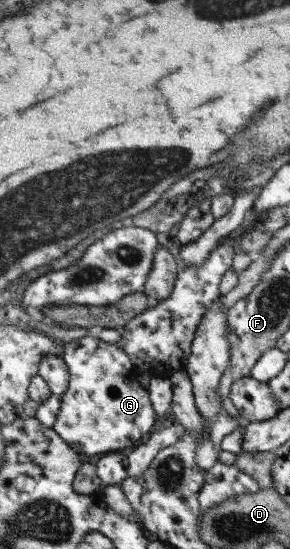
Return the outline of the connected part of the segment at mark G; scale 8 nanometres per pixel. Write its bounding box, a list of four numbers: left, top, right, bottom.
[53,337,160,456]

